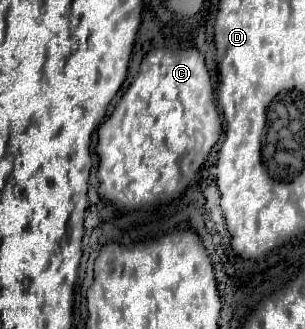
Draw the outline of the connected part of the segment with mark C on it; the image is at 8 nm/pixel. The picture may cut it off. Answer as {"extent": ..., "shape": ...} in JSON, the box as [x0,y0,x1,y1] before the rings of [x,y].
{"extent":[98,47,220,209],"shape":[[[194,47],[150,49],[136,79],[98,129],[100,195],[120,209],[180,197],[218,135],[220,117],[204,55]]]}

